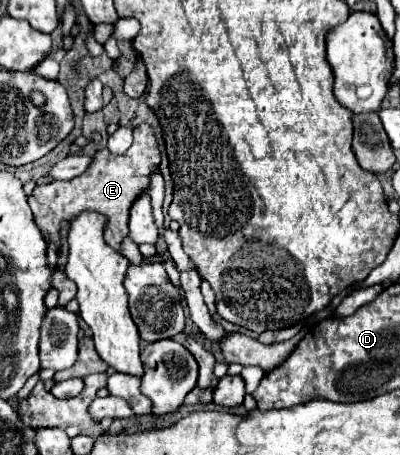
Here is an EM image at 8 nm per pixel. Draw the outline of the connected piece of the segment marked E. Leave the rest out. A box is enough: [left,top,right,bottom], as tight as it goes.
[28,124,160,252]

